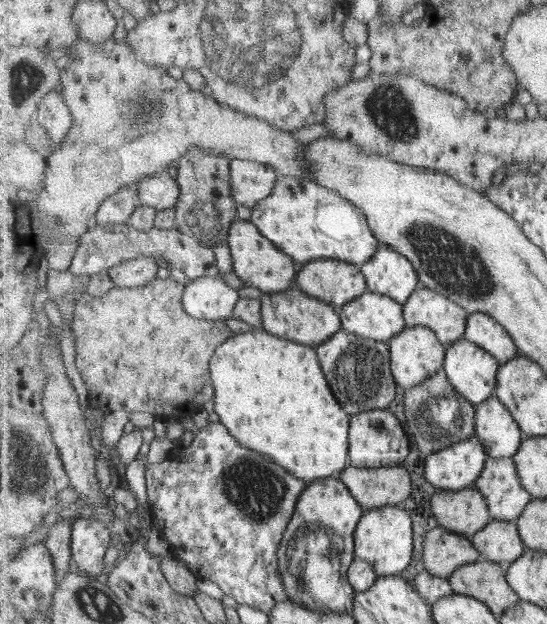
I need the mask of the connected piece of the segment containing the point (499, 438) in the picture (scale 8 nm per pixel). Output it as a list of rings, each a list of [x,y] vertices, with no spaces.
[[[497,396],[477,406],[474,425],[475,437],[484,444],[488,457],[513,457],[526,438],[511,411]]]

